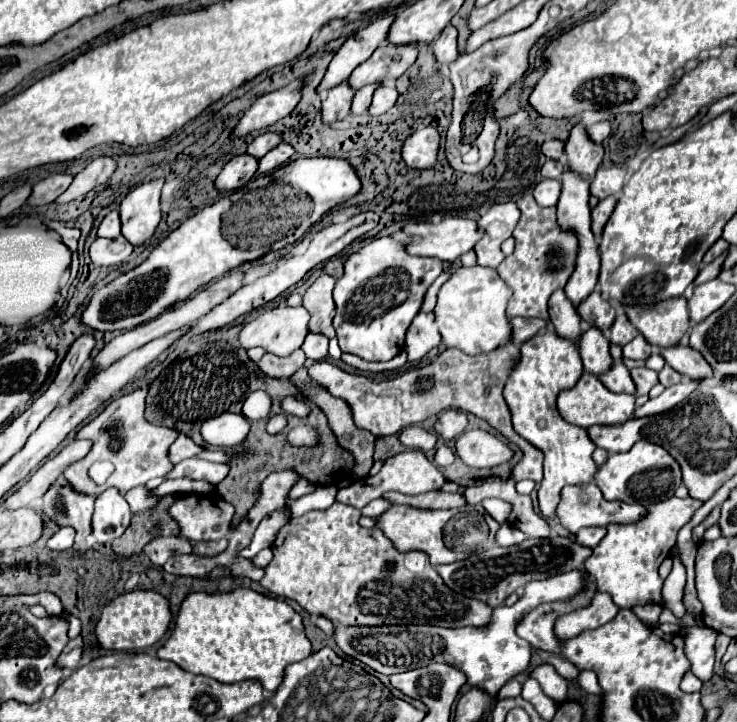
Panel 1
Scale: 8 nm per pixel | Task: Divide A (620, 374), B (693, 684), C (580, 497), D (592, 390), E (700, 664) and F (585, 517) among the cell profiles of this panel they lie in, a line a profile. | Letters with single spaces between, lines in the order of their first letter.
A
B
C F
D
E

